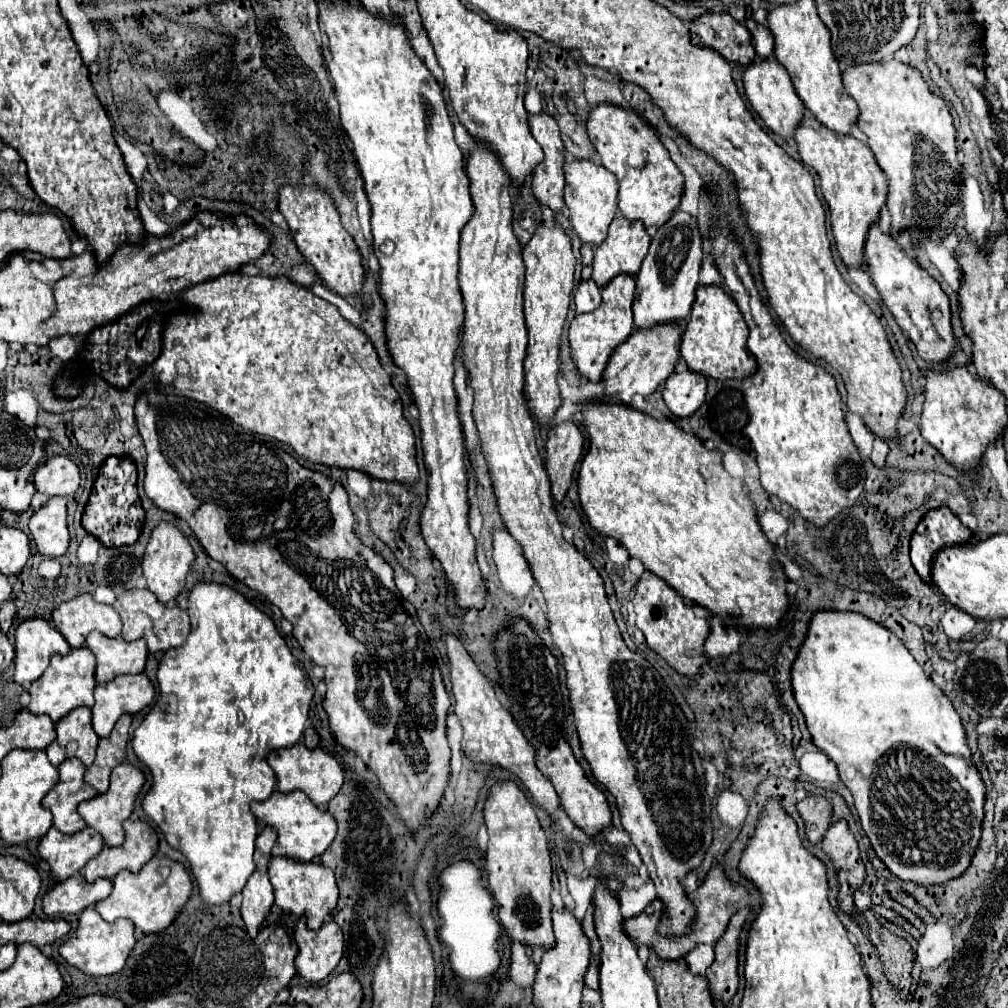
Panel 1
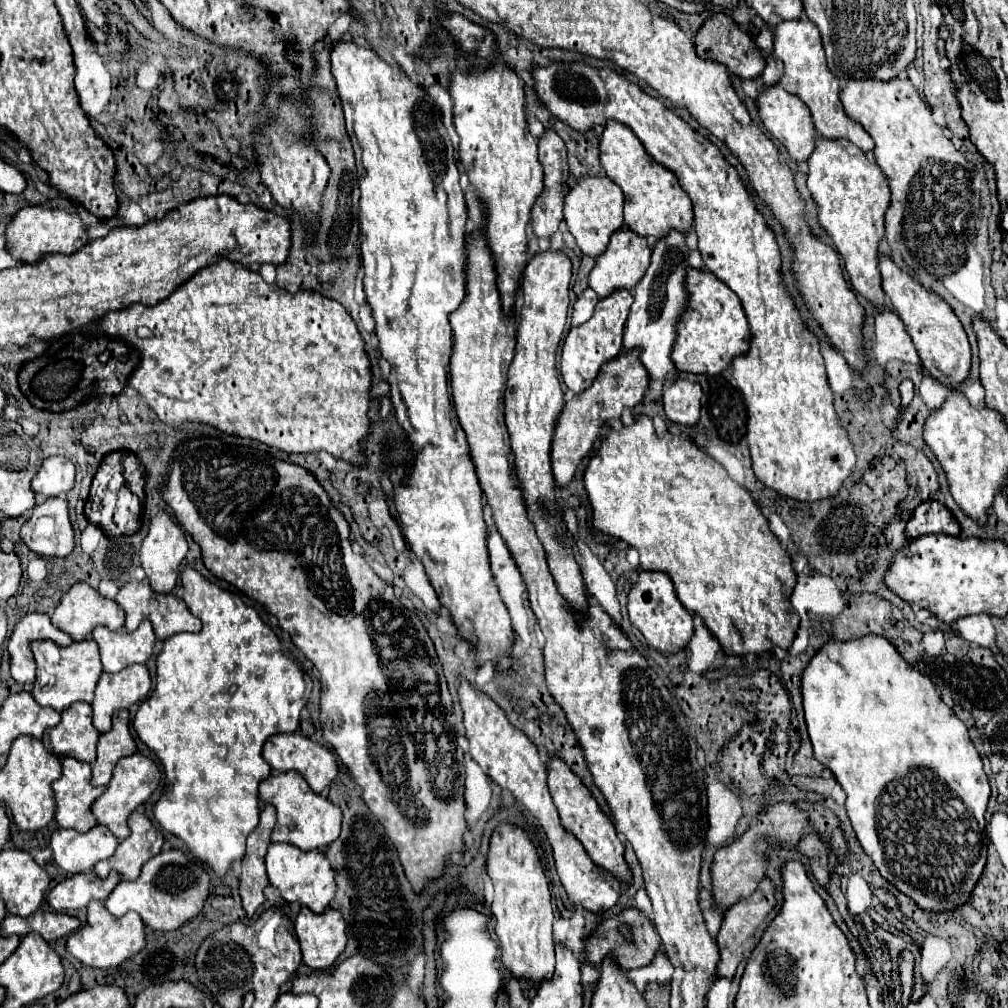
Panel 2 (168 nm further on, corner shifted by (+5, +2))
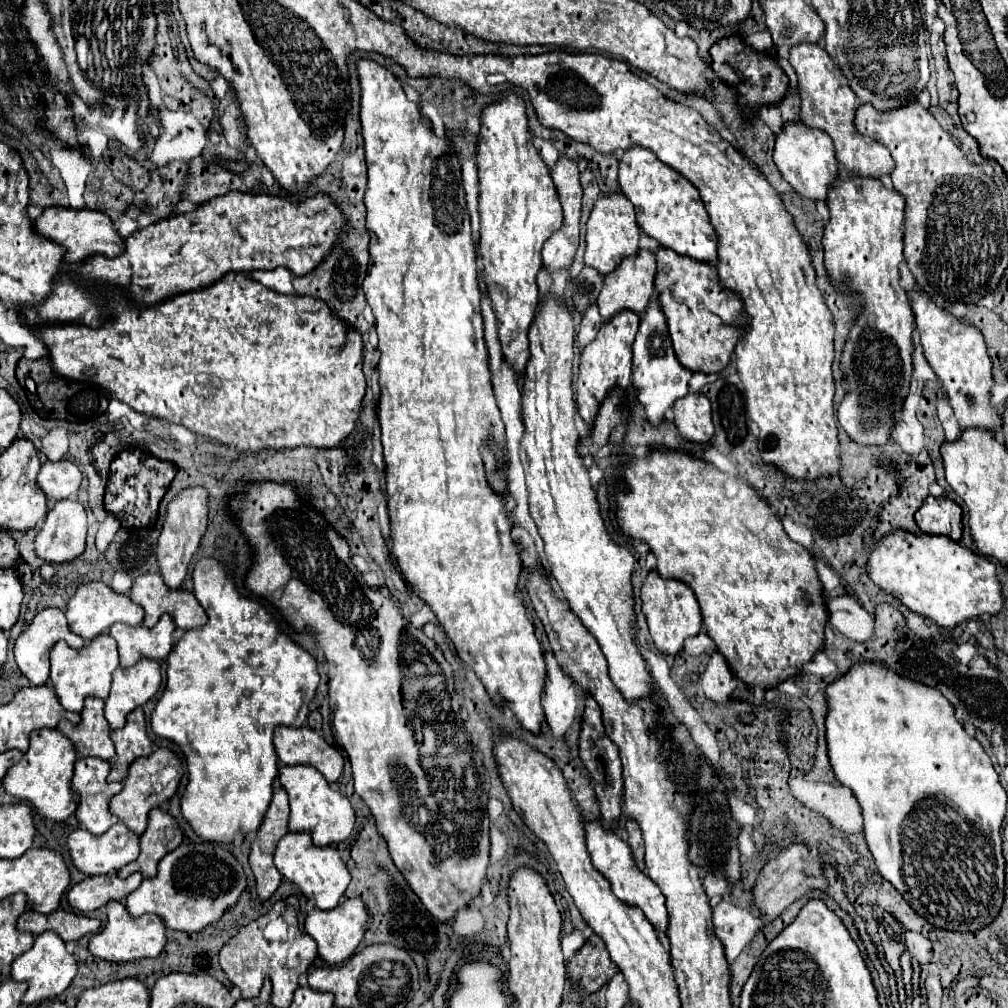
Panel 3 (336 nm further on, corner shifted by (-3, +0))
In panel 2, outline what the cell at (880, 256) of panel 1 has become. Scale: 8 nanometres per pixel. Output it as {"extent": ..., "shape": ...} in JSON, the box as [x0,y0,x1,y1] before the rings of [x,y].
{"extent":[878,254,970,384],"shape":[[[878,254],[878,270],[882,274],[882,290],[892,306],[892,310],[900,316],[900,320],[906,326],[906,332],[910,334],[922,366],[942,384],[960,384],[968,370],[970,370],[970,344],[968,336],[952,312],[952,308],[932,290],[924,288],[916,278],[912,278],[908,272],[900,270],[892,258]]]}

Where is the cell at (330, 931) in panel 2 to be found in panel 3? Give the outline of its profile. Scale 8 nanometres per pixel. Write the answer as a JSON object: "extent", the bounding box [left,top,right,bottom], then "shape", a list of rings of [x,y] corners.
{"extent":[304,900,368,964],"shape":[[[344,900],[340,902],[334,910],[320,910],[314,908],[308,916],[306,916],[306,924],[304,924],[306,932],[316,940],[318,944],[318,954],[326,964],[340,964],[344,960],[348,960],[354,950],[358,948],[364,932],[368,930],[368,912],[366,912],[366,904],[362,904],[362,900]]]}

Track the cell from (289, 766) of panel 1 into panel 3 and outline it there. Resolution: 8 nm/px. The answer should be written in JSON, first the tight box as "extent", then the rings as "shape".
{"extent":[274,726,344,782],"shape":[[[278,726],[274,730],[274,746],[280,762],[314,766],[328,782],[336,782],[342,774],[344,758],[338,748],[330,746],[318,732],[308,726]]]}

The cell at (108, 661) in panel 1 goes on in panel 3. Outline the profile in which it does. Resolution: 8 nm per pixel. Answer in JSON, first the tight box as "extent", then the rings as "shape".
{"extent":[110,614,176,668],"shape":[[[164,614],[154,628],[148,626],[126,626],[114,624],[110,628],[110,636],[118,642],[120,666],[128,668],[136,664],[140,658],[164,660],[172,650],[172,634],[176,624],[170,614]]]}

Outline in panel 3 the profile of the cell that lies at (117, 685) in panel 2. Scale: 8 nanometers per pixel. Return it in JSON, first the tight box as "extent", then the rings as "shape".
{"extent":[106,660,162,730],"shape":[[[138,660],[138,664],[130,668],[118,668],[112,676],[112,690],[106,698],[106,720],[112,730],[118,730],[126,724],[126,716],[138,708],[144,706],[160,688],[162,674],[160,674],[160,662],[158,660]]]}

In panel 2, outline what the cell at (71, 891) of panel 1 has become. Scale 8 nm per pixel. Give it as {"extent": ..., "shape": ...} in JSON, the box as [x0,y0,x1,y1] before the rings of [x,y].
{"extent":[46,872,120,912],"shape":[[[92,872],[74,874],[58,882],[46,896],[46,902],[56,912],[86,908],[90,900],[106,900],[118,884],[118,880],[120,876],[114,872],[110,872],[104,880],[98,880]]]}

